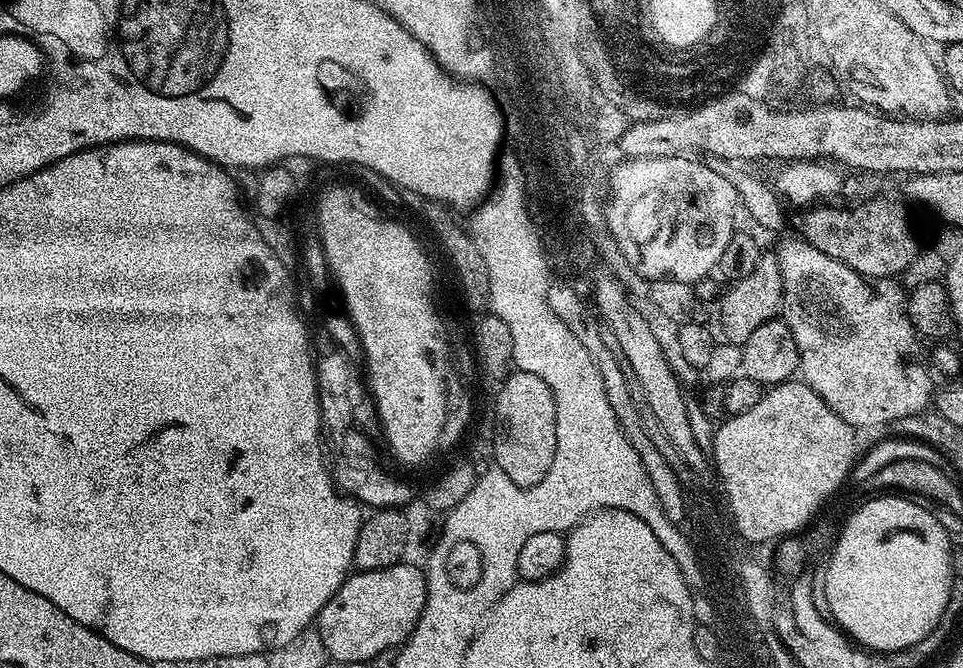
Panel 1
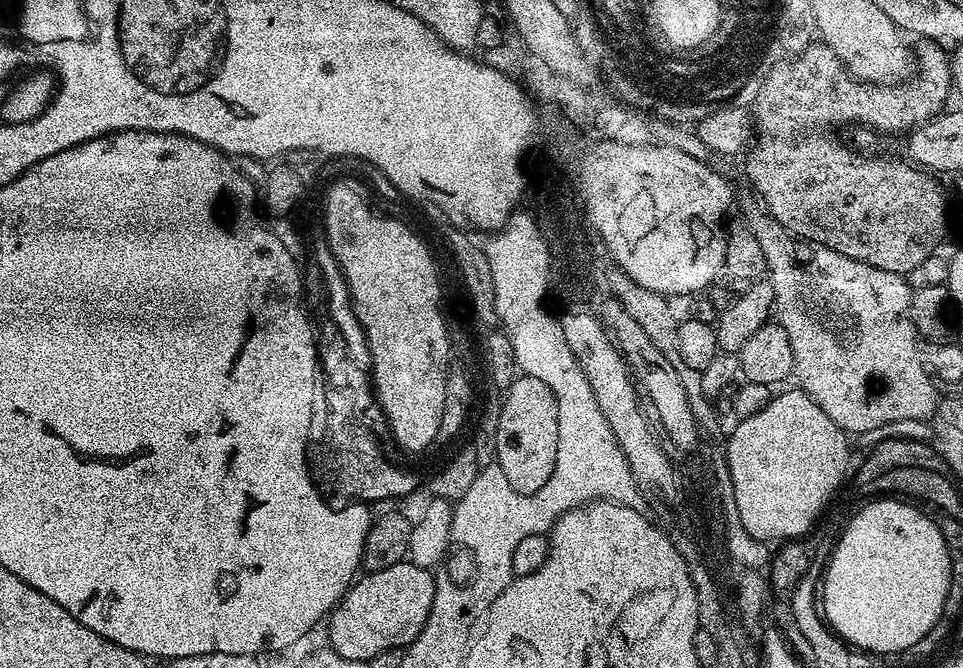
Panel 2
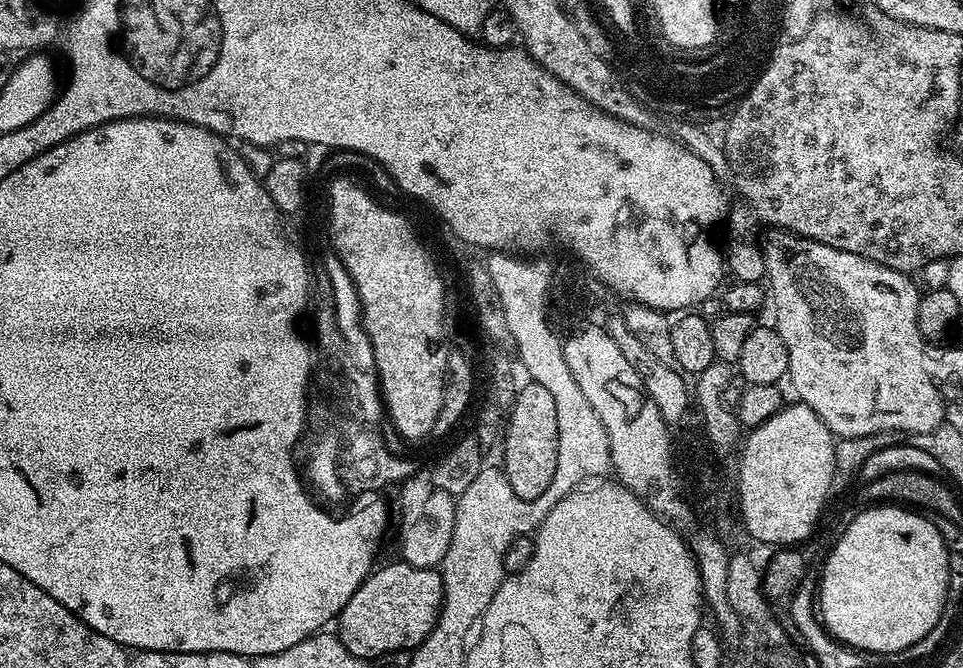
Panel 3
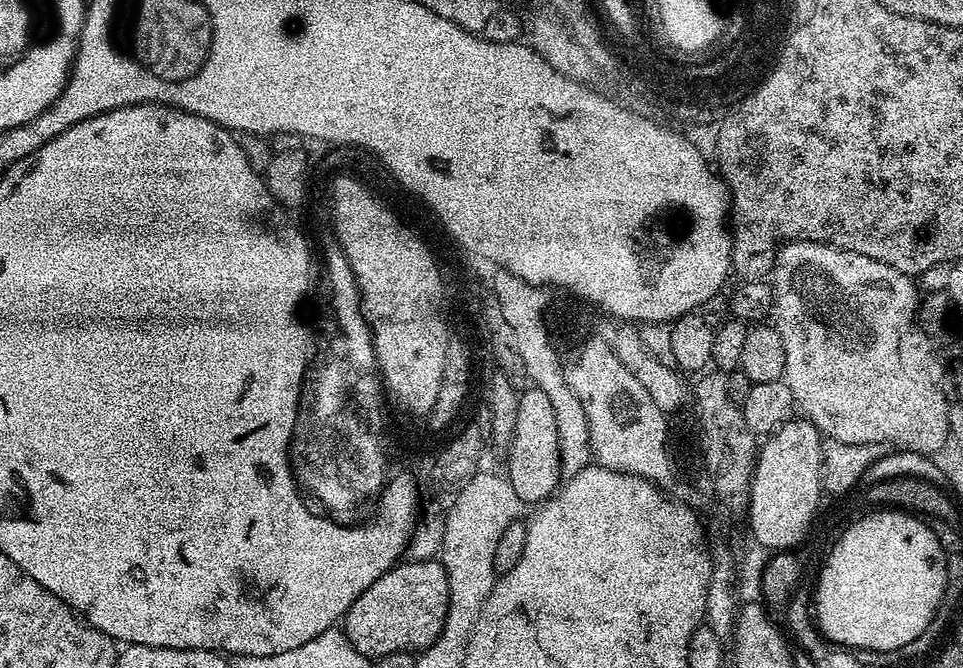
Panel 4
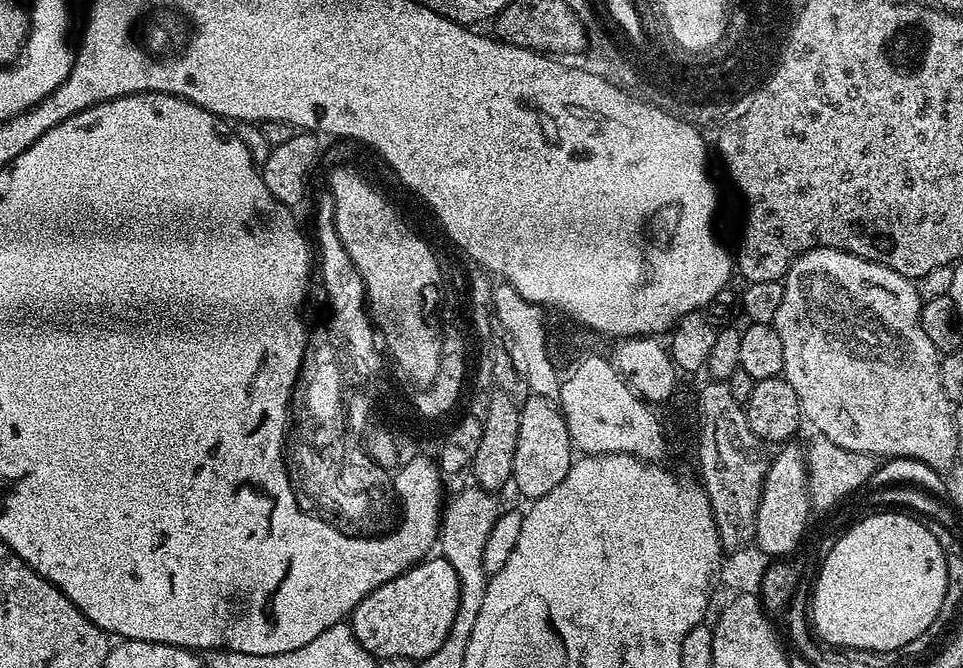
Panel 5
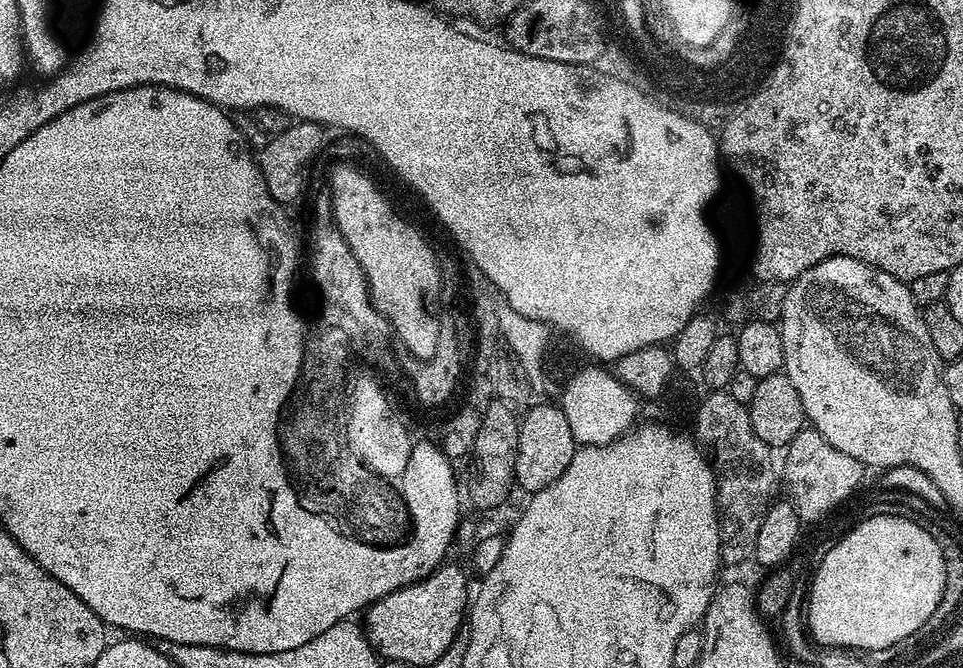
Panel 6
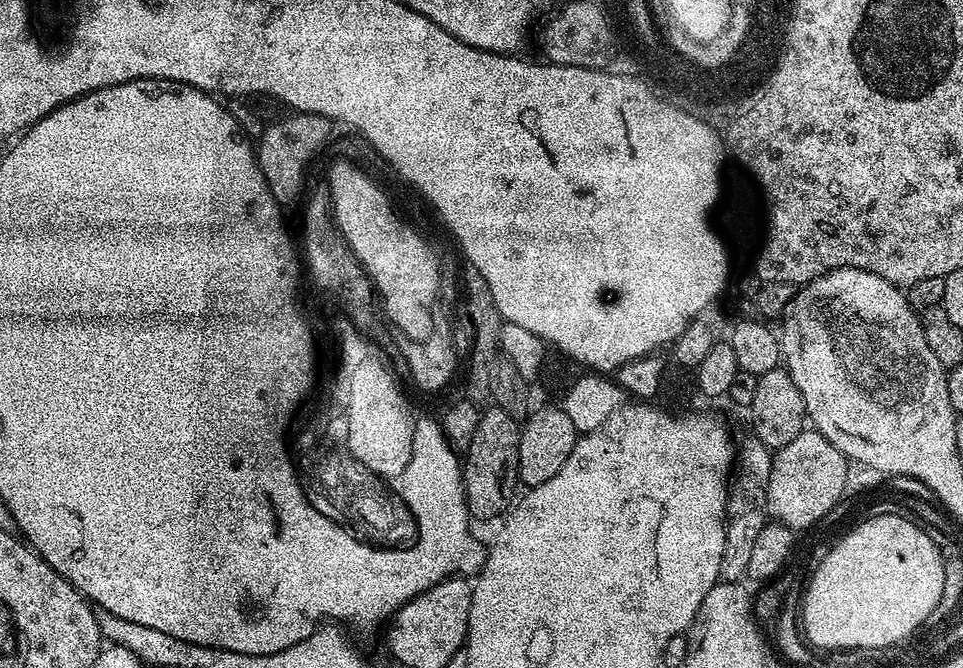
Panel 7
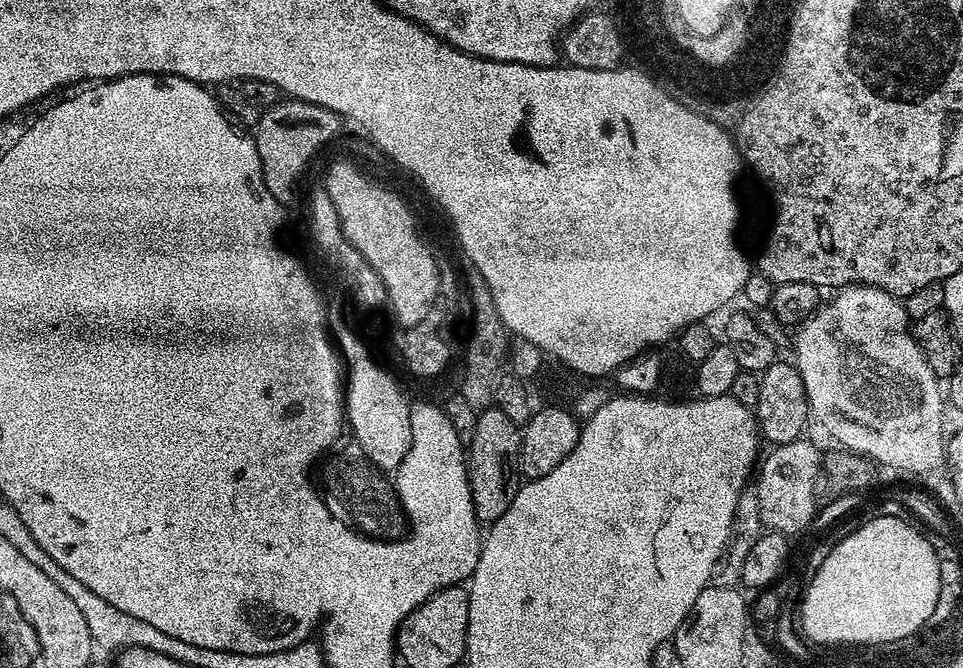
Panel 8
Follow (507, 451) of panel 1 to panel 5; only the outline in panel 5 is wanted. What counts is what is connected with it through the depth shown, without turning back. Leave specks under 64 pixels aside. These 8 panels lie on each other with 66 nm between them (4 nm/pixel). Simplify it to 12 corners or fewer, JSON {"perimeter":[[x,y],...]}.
{"perimeter":[[557,401],[520,404],[511,483],[528,502],[566,478],[572,439]]}

